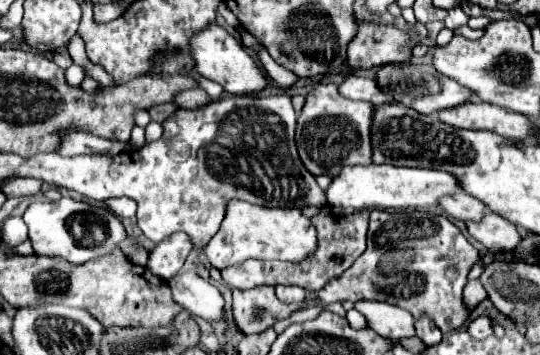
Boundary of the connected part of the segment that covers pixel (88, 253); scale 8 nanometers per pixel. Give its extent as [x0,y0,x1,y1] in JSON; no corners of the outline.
[23,196,127,266]

